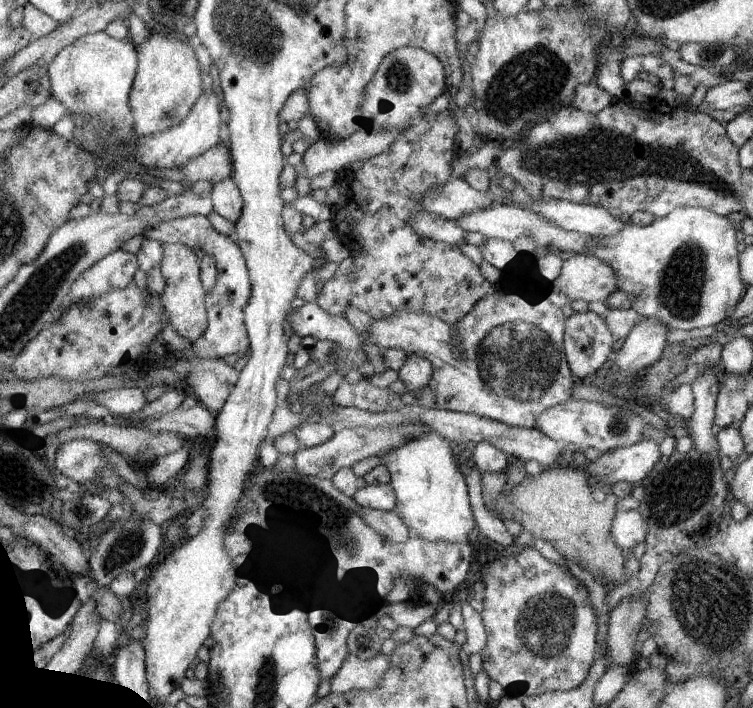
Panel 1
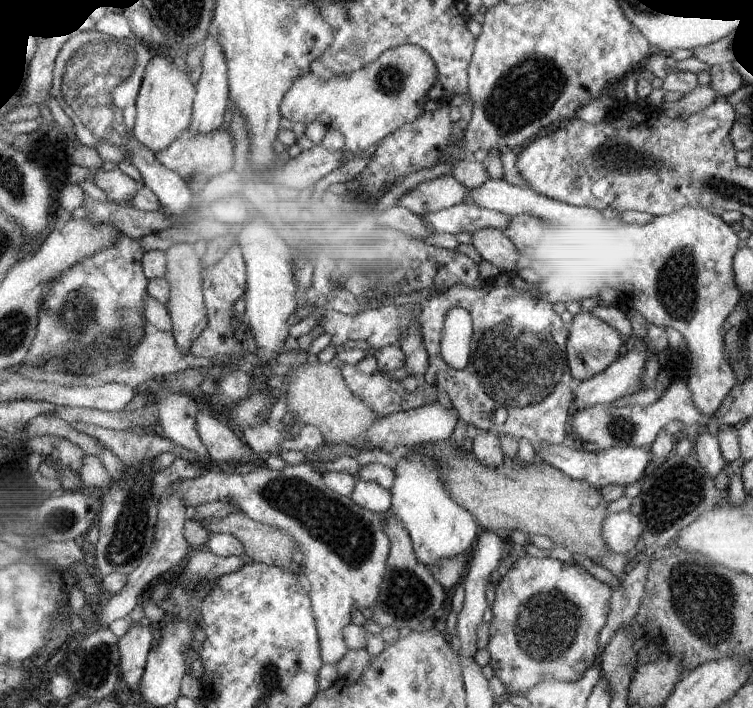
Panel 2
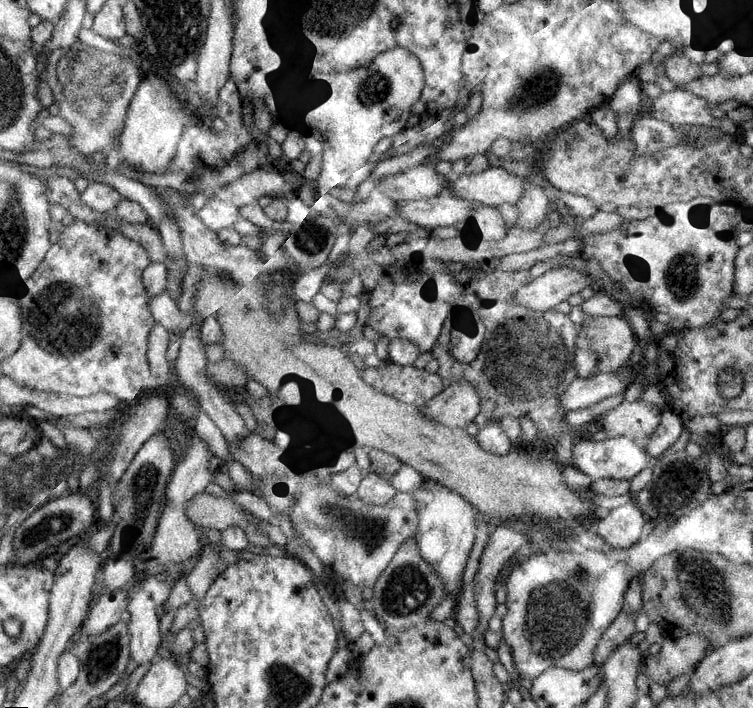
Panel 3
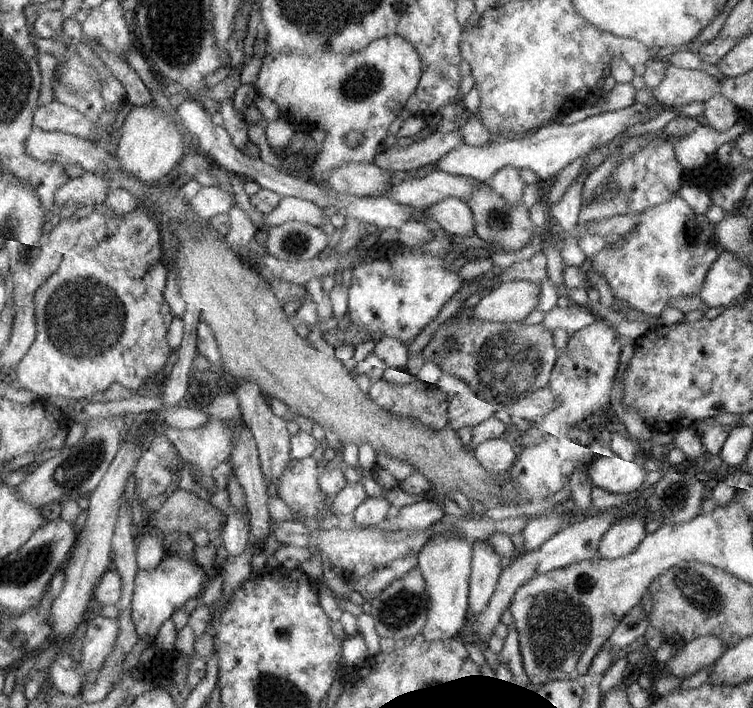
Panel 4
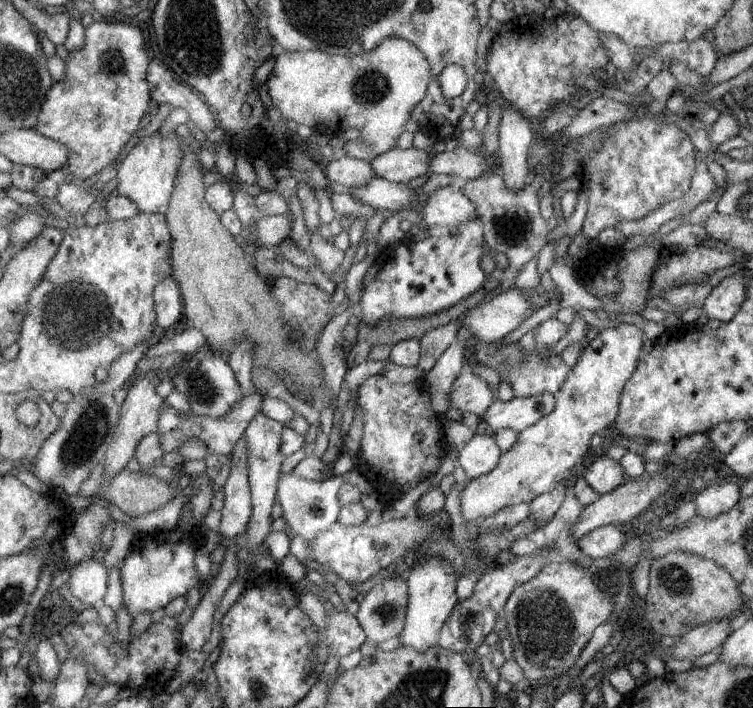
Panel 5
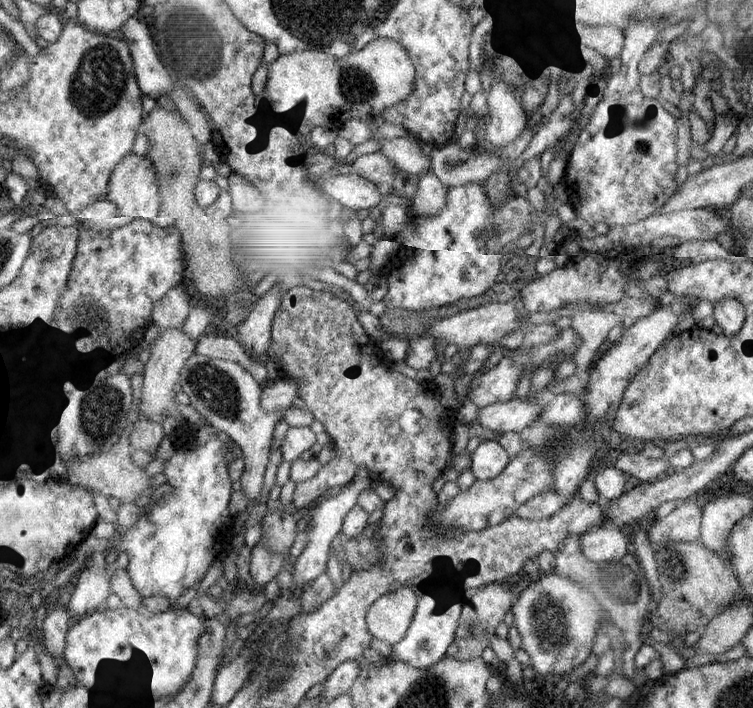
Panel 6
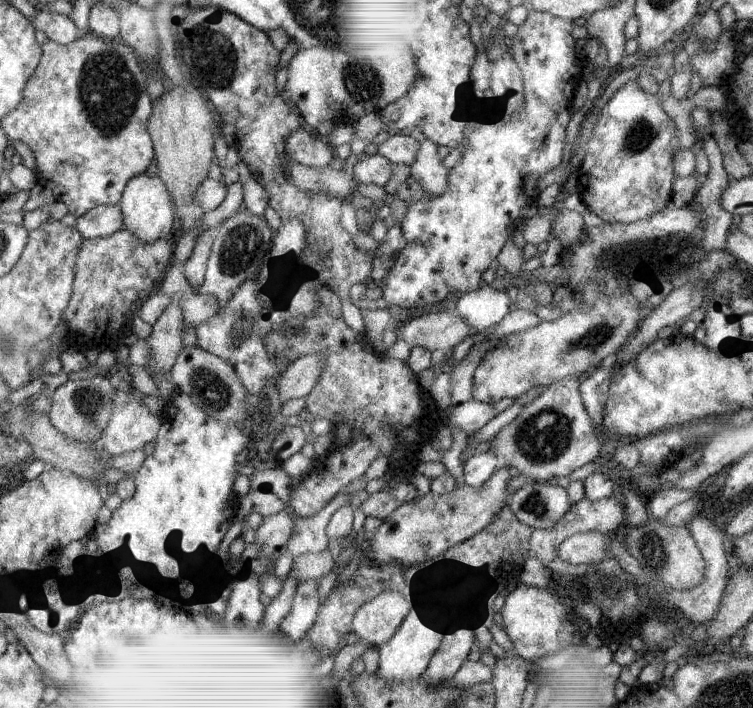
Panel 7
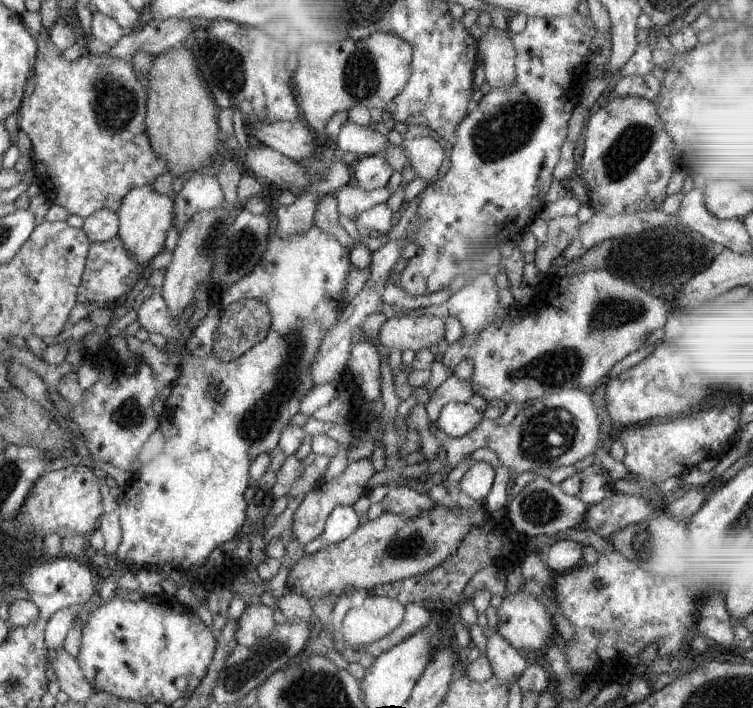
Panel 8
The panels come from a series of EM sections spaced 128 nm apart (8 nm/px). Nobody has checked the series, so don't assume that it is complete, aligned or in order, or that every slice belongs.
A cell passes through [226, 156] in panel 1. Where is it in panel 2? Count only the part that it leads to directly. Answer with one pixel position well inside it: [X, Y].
[213, 155]

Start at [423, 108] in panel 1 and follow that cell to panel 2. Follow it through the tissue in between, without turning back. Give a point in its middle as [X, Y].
[365, 106]

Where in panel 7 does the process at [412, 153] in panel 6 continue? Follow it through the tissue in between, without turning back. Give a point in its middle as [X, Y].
[402, 149]

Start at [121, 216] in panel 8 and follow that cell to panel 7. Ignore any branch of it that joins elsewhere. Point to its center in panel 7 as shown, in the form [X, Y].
[148, 209]

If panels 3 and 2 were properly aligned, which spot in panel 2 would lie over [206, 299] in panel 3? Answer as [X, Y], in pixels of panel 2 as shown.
[214, 292]

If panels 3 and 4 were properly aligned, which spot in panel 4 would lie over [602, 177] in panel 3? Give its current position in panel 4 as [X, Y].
[583, 180]

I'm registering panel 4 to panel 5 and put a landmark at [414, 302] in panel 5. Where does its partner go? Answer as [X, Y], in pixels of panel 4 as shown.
[403, 298]

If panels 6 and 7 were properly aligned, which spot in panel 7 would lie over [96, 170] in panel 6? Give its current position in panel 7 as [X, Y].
[105, 170]

